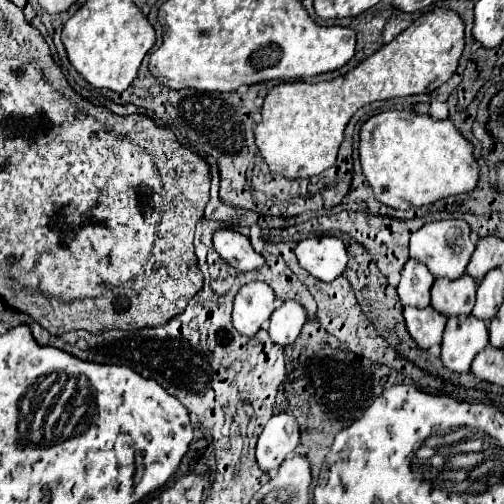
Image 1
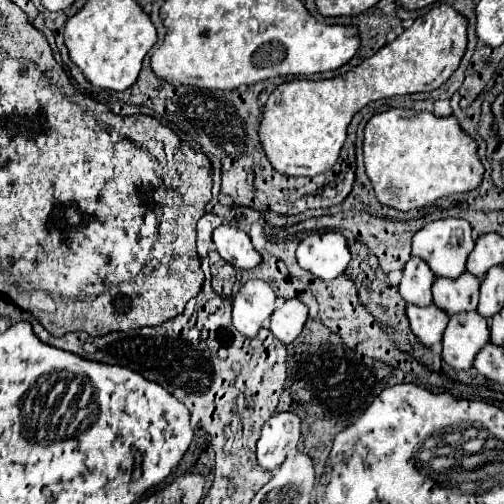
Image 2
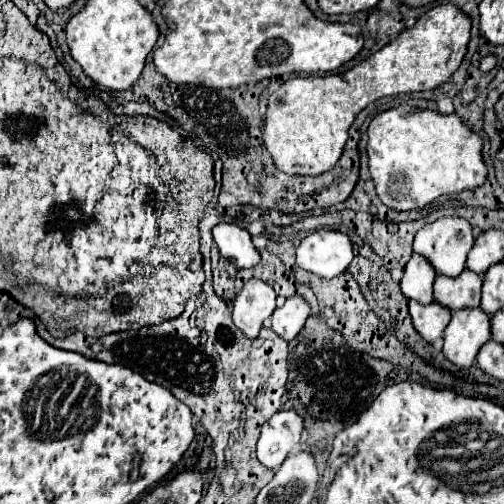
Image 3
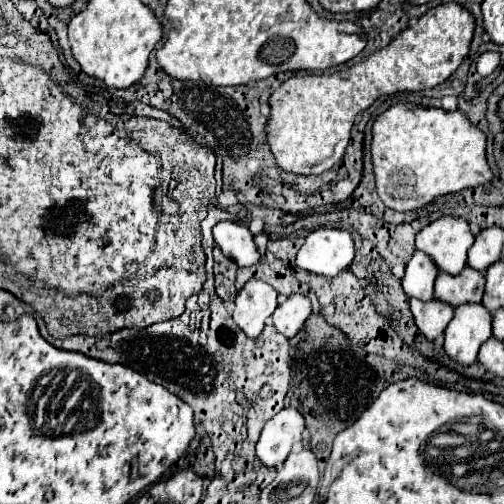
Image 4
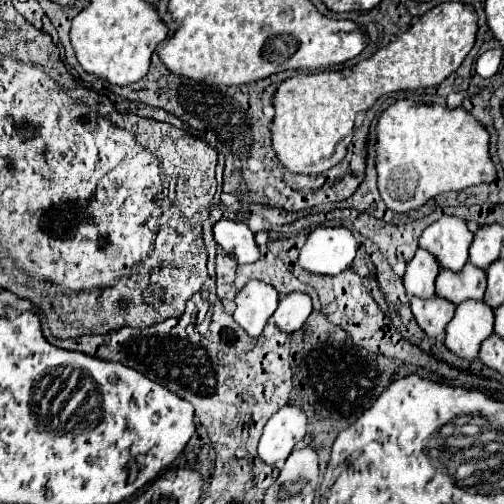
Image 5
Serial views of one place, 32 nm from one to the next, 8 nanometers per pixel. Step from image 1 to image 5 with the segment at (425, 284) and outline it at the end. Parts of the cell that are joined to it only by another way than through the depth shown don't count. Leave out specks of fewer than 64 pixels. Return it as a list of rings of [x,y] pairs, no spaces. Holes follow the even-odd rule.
[[[418,248],[416,256],[406,266],[404,274],[406,292],[420,298],[434,296],[434,280],[438,272],[440,264],[436,264],[436,258],[430,256],[430,252],[424,252],[424,248]]]

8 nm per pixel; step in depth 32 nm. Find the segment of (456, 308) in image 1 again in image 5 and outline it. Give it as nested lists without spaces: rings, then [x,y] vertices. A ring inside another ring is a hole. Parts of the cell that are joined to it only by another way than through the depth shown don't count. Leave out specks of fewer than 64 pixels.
[[[464,264],[460,272],[444,272],[440,270],[436,278],[436,294],[460,304],[468,298],[482,300],[486,290],[486,274],[482,268],[476,268],[474,264]]]

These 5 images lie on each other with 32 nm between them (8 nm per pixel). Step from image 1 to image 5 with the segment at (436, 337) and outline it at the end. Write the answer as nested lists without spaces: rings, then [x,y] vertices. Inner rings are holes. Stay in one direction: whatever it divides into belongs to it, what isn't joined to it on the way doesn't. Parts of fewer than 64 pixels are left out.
[[[412,296],[410,306],[418,326],[424,328],[428,336],[440,336],[446,330],[446,324],[452,320],[456,308],[450,300],[444,300],[442,296],[432,296],[428,300]]]

